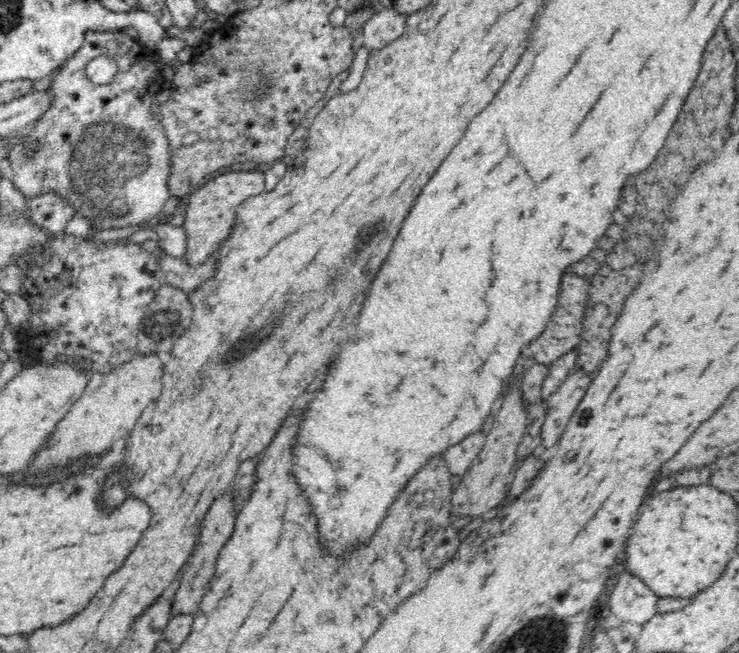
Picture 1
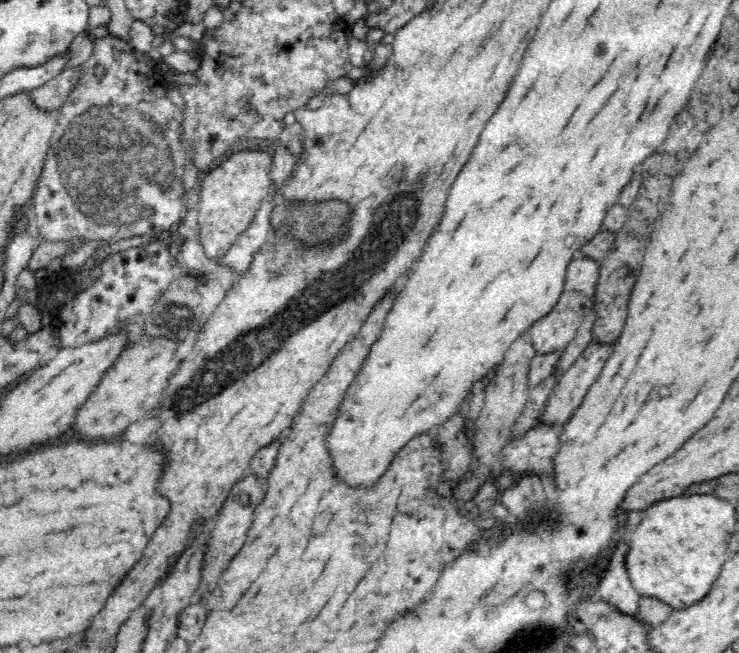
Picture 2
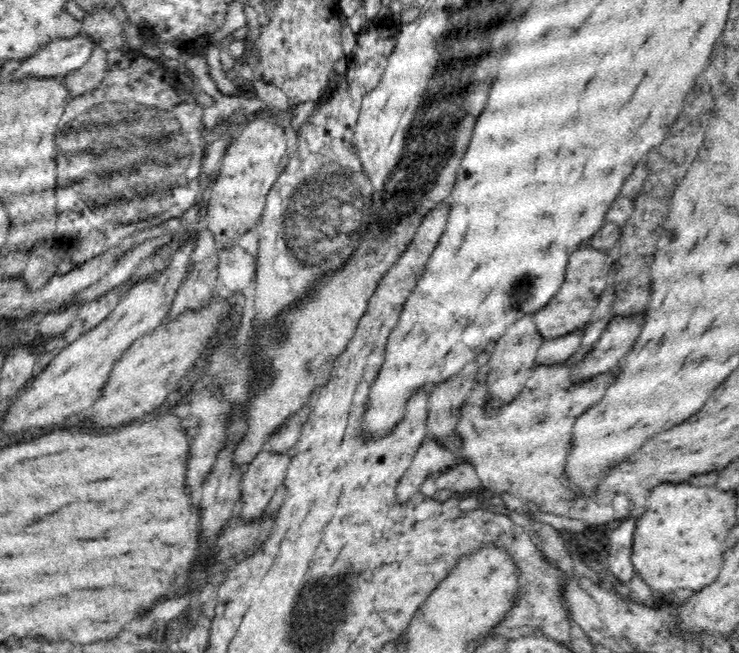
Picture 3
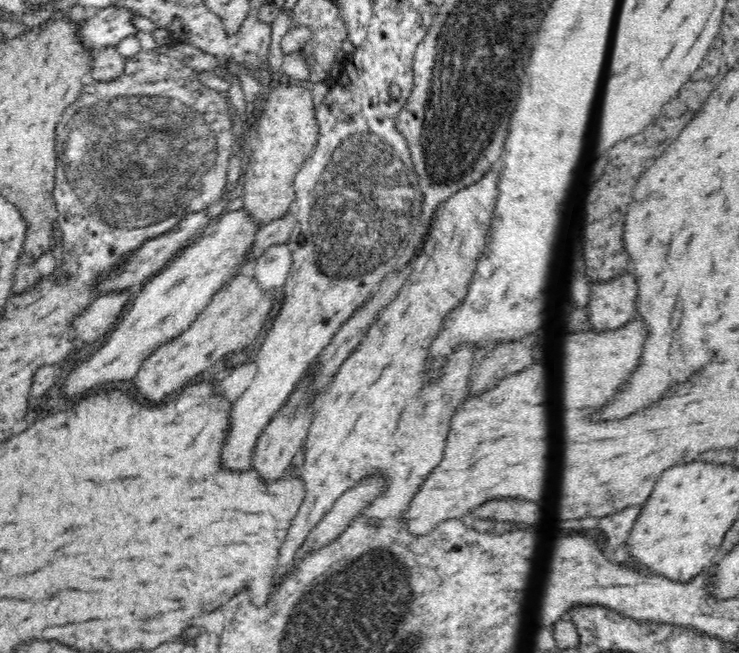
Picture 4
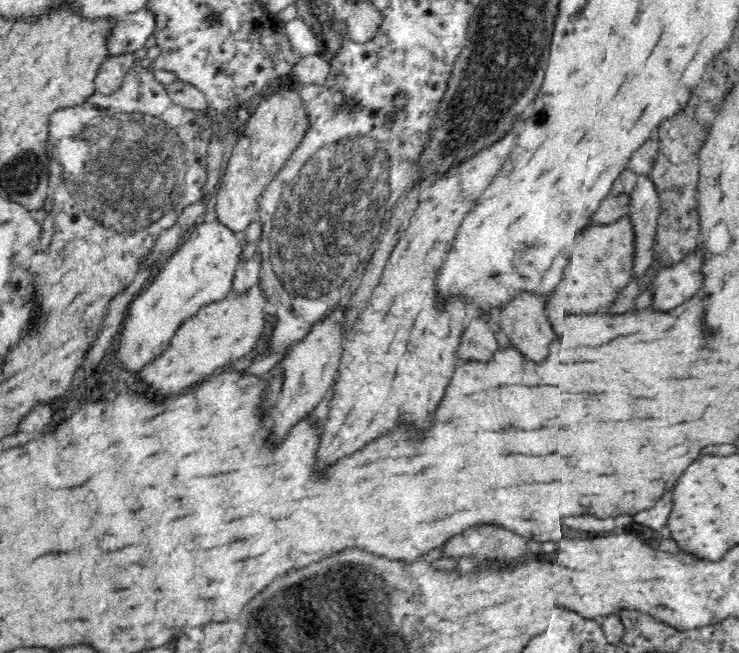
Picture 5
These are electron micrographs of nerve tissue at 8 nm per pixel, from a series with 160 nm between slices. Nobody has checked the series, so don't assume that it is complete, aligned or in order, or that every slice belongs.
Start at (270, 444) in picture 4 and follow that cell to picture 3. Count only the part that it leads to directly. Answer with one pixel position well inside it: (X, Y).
(264, 477)

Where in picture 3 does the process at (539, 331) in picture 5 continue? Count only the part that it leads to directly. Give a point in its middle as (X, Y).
(511, 366)

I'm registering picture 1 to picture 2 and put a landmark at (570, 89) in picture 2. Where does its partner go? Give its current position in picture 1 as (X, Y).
(571, 87)

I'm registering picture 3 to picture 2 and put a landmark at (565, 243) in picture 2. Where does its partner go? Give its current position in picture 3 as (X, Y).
(566, 243)

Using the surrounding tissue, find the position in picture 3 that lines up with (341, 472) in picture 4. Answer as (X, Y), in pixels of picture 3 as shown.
(336, 460)

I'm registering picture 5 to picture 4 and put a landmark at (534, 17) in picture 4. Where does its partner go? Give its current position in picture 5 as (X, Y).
(554, 19)

